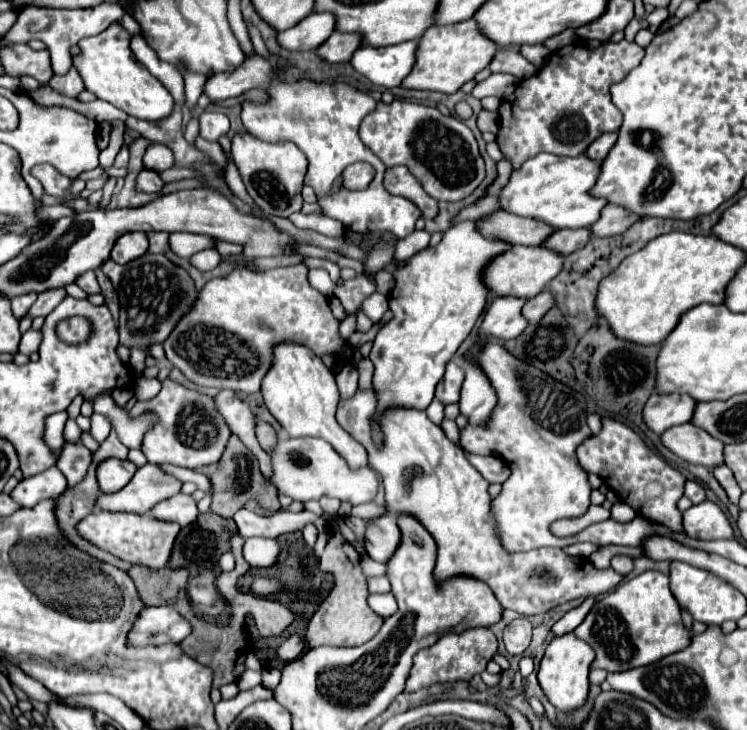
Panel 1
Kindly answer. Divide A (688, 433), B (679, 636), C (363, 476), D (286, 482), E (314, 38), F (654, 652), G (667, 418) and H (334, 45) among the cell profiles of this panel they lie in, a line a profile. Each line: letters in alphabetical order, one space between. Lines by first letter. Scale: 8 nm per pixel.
A
B F
C D
E
G
H

